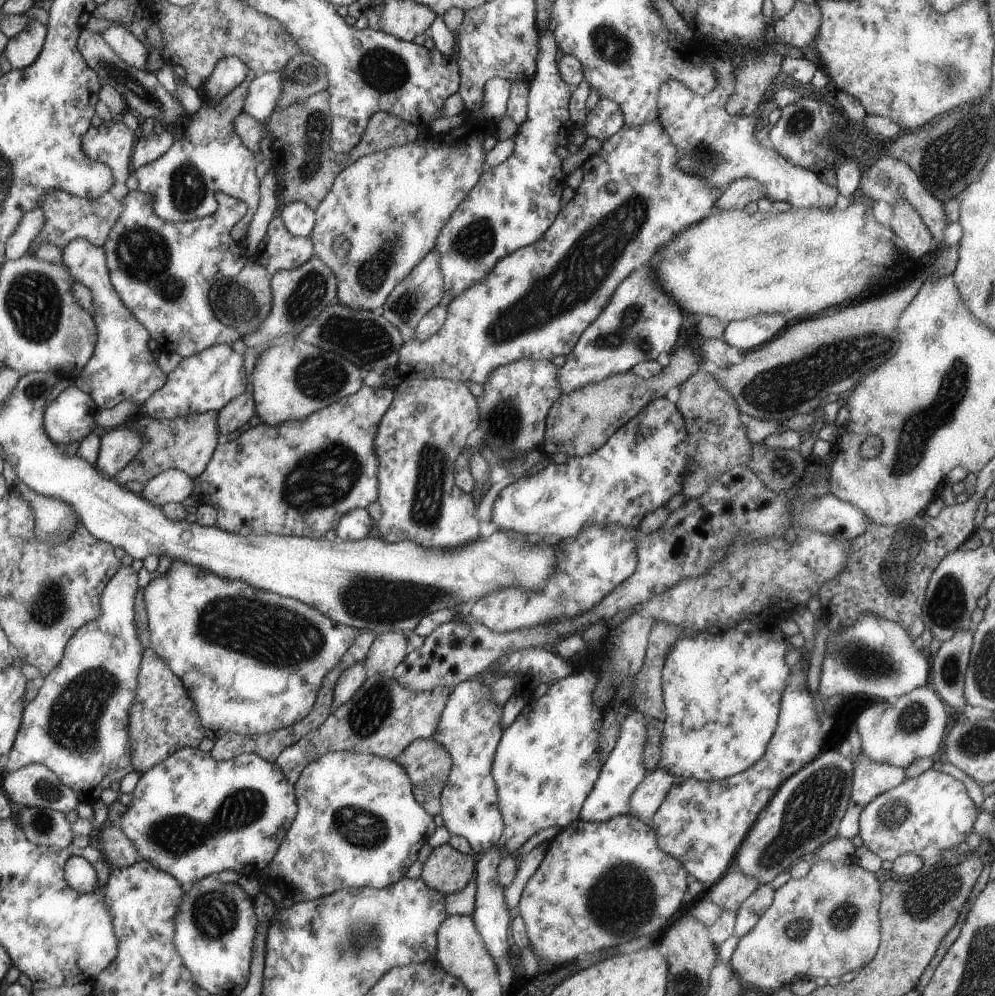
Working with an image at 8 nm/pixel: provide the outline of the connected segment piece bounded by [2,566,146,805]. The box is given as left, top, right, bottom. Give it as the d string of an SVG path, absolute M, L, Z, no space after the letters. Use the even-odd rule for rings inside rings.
M120 566L100 596L100 616L72 636L63 661L44 678L36 698L24 706L15 745L2 764L3 773L16 772L32 763L44 764L64 785L75 790L80 803L92 805L101 800L101 793L110 789L112 782L120 783L134 771L128 742L128 710L136 696L140 664L146 650L140 644L135 619L136 596L140 592L136 570L132 566Z

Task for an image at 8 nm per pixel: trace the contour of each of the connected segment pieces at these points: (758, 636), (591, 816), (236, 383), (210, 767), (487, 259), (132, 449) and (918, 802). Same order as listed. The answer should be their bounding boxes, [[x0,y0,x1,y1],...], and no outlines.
[[659,620,792,780],[580,707,650,823],[141,344,248,420],[116,747,298,885],[435,30,576,298],[95,426,144,479],[859,769,979,864]]

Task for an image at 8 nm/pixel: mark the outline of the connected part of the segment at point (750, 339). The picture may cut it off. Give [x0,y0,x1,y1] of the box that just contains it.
[722,313,790,352]

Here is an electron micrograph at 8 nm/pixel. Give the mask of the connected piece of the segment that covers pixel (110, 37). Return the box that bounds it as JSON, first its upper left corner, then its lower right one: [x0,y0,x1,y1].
[102,23,148,70]

